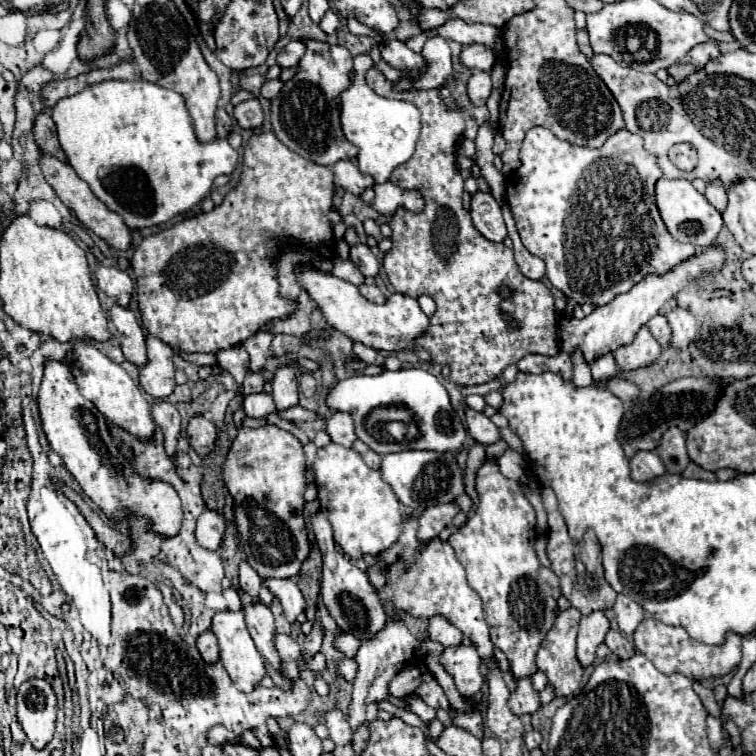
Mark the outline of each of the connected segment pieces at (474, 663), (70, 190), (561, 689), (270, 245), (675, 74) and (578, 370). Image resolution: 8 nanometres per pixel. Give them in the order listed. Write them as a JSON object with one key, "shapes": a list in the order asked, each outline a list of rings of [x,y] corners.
{"shapes":[[[[463,641],[457,647],[447,647],[441,653],[439,661],[445,667],[445,671],[453,677],[455,687],[463,697],[471,697],[473,693],[481,691],[481,685],[485,683],[485,679],[479,671],[481,659],[477,655],[475,645],[471,645],[469,641]]],[[[43,155],[41,157],[41,167],[43,167],[43,173],[45,173],[45,179],[47,183],[55,189],[57,197],[69,207],[75,211],[77,219],[87,227],[91,229],[95,235],[99,235],[101,239],[105,239],[111,247],[119,249],[119,251],[125,251],[129,249],[131,245],[131,229],[123,223],[123,217],[115,211],[111,211],[101,199],[95,197],[95,193],[89,189],[89,185],[75,173],[75,169],[69,165],[69,163],[63,163],[51,155]]],[[[575,607],[561,611],[557,615],[551,631],[545,635],[543,643],[537,649],[535,663],[537,663],[539,671],[543,671],[547,675],[549,683],[555,687],[555,697],[571,697],[575,693],[575,689],[579,687],[581,677],[583,677],[583,665],[579,663],[579,659],[575,655],[575,639],[577,639],[579,619],[581,619],[581,613]]],[[[273,133],[253,135],[245,147],[241,181],[219,207],[149,235],[135,249],[131,267],[137,279],[137,301],[147,333],[161,339],[173,351],[217,353],[243,343],[247,337],[255,335],[263,323],[293,313],[297,303],[279,297],[273,249],[279,247],[281,239],[291,237],[307,243],[315,255],[334,259],[333,227],[327,219],[333,193],[331,167],[303,159],[287,149]]],[[[677,63],[677,65],[671,65],[667,71],[669,71],[669,75],[671,75],[677,83],[681,83],[683,79],[687,79],[687,77],[695,71],[695,65],[681,65],[681,63]]],[[[577,351],[571,357],[573,357],[573,367],[575,367],[575,375],[573,375],[575,387],[589,387],[589,385],[593,385],[593,377],[591,377],[589,365],[583,359],[583,355]]]]}

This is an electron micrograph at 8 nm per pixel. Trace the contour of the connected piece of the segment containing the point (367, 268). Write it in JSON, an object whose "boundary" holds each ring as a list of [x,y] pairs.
{"boundary":[[[355,245],[351,247],[351,261],[357,265],[357,269],[365,275],[365,277],[377,277],[379,275],[379,261],[377,257],[371,253],[371,249],[367,245]]]}

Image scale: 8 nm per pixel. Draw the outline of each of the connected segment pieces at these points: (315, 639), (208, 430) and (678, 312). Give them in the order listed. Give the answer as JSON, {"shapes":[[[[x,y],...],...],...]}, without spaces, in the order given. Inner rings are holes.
{"shapes":[[[[315,621],[311,633],[305,637],[305,643],[303,643],[305,657],[313,657],[315,653],[319,653],[321,651],[321,643],[323,643],[323,627],[321,627],[319,621]]],[[[197,415],[189,421],[187,427],[187,435],[189,435],[189,445],[201,455],[207,457],[213,447],[215,447],[215,439],[217,439],[217,427],[213,421],[205,419],[203,415]]],[[[671,309],[667,313],[667,321],[671,325],[671,347],[673,349],[687,349],[689,343],[695,339],[697,335],[697,323],[695,323],[695,317],[685,311],[685,309]]]]}

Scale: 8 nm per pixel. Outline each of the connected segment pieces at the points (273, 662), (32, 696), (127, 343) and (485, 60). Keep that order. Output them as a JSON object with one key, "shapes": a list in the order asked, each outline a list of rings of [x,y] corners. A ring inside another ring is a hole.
{"shapes":[[[[247,593],[243,595],[243,605],[245,605],[245,621],[247,621],[247,627],[249,627],[249,633],[251,633],[253,641],[257,645],[257,651],[265,657],[265,661],[275,671],[279,671],[281,675],[285,675],[283,661],[281,661],[281,657],[279,657],[277,649],[275,649],[277,629],[275,629],[273,613],[261,601],[253,603]]],[[[27,679],[17,689],[17,717],[35,749],[43,749],[55,731],[57,697],[45,679]]],[[[113,305],[111,307],[111,321],[117,329],[117,339],[121,343],[121,349],[125,357],[135,363],[137,367],[143,367],[147,363],[147,347],[145,347],[145,333],[141,325],[137,323],[137,317],[131,309]]],[[[469,45],[467,49],[461,51],[461,63],[469,69],[491,71],[495,63],[495,51],[489,49],[487,45]]]]}

